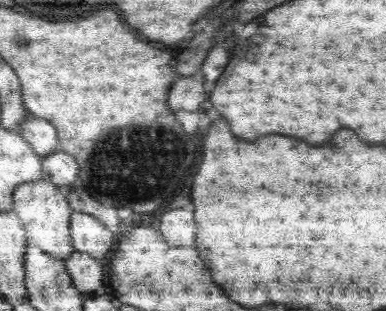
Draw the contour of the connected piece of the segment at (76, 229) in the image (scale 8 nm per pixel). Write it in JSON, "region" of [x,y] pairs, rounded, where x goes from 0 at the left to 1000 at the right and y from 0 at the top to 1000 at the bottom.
{"region":[[[187,682],[181,749],[194,807],[233,817],[256,836],[293,797],[293,765],[306,749],[282,740],[233,688]]]}

